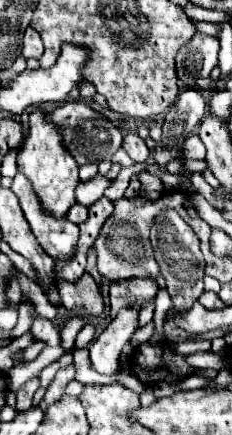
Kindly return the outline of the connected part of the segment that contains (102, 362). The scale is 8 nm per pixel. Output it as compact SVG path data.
M139 303L123 307L117 317L107 325L107 329L97 337L97 341L91 345L89 355L95 371L103 375L113 375L119 371L119 355L125 343L129 343L139 329L137 317L139 317Z

